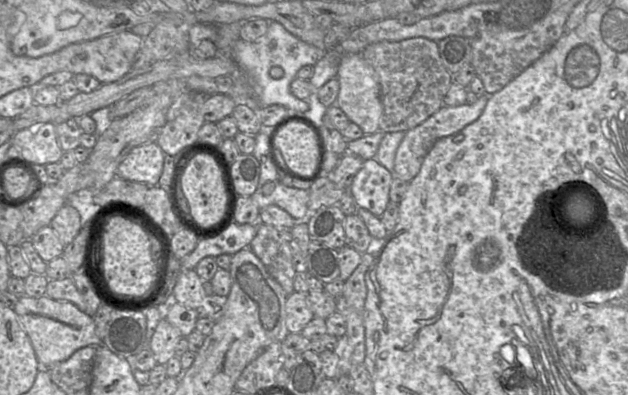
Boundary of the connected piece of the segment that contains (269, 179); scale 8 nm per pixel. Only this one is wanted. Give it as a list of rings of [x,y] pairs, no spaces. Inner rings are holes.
[[[271,128],[263,129],[255,136],[252,155],[258,160],[260,176],[255,192],[250,196],[259,210],[269,205],[277,205],[297,221],[304,221],[309,216],[309,191],[283,185],[278,172],[269,158],[268,139]]]

